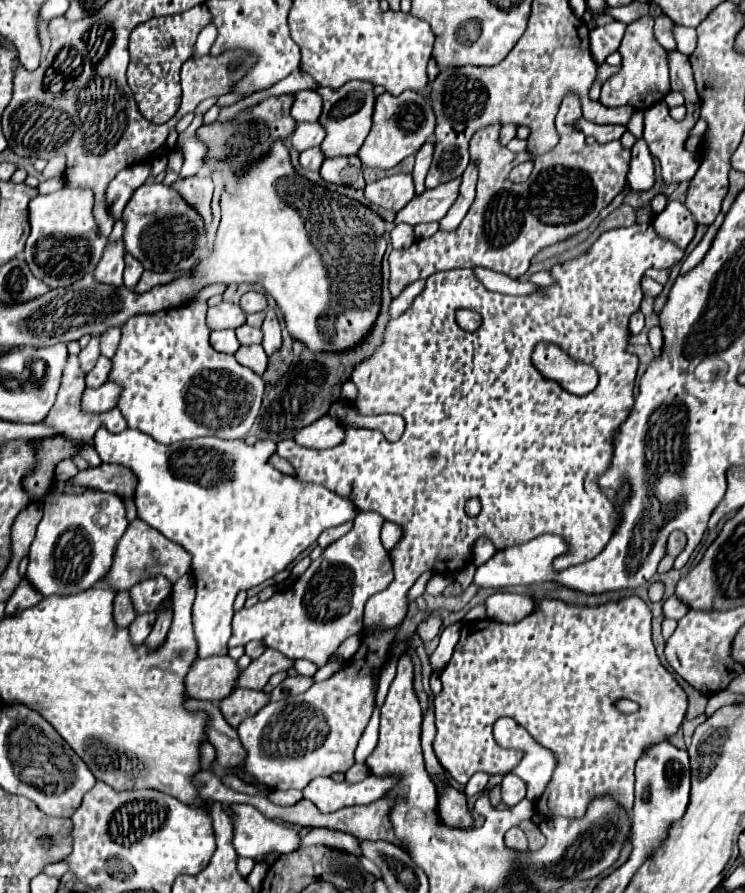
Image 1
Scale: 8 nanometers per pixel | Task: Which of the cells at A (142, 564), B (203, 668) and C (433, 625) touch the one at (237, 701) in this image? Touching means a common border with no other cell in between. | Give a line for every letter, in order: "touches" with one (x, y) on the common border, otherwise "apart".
A: apart
B: touches (226, 696)
C: apart

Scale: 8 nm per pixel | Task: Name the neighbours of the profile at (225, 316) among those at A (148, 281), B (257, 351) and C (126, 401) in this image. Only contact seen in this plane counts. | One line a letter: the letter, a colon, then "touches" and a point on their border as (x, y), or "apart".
A: apart
B: apart
C: touches (206, 319)

